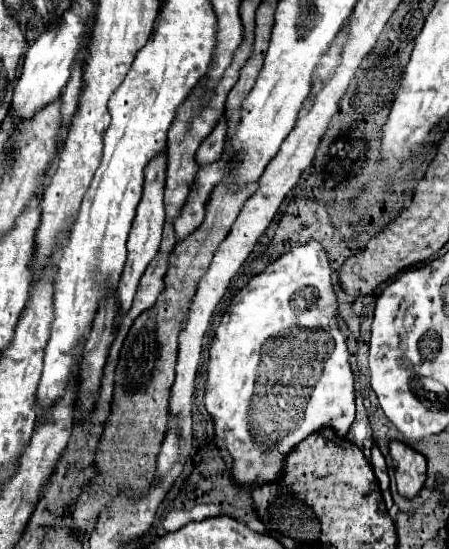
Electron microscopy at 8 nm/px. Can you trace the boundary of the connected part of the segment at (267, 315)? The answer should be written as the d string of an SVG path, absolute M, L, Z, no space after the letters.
M310 241L308 245L302 247L294 247L288 253L284 253L280 259L276 259L274 263L270 263L262 273L258 273L256 277L252 277L232 299L228 311L224 313L212 345L210 345L210 359L208 359L208 381L206 381L206 391L204 391L204 407L210 413L212 421L214 421L214 435L216 435L216 447L220 449L220 455L224 461L230 461L230 471L232 471L232 479L238 485L250 485L250 487L258 487L264 483L272 483L280 477L280 473L284 473L284 455L288 455L288 451L292 451L300 441L304 441L310 433L320 431L322 427L332 427L336 431L338 437L346 437L352 421L354 421L354 375L348 363L348 349L346 349L346 341L344 335L340 333L338 325L336 325L336 295L334 289L330 285L330 265L328 265L328 257L326 257L326 249L316 243Z

